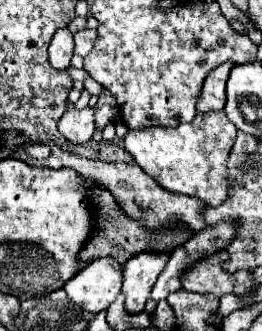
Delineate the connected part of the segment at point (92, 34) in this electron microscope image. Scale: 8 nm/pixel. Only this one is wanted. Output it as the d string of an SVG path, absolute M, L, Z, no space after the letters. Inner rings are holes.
M83 29L83 31L73 33L73 39L75 39L75 53L81 55L81 57L85 57L85 55L93 49L95 37L97 37L97 31L95 31L95 29Z

